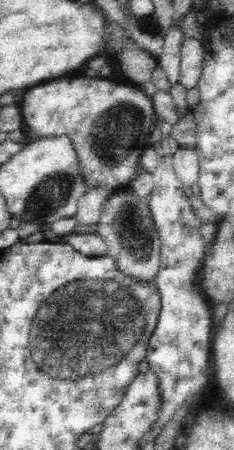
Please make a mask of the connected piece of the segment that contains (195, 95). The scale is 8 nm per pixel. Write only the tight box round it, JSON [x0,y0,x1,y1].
[180,38,204,112]

